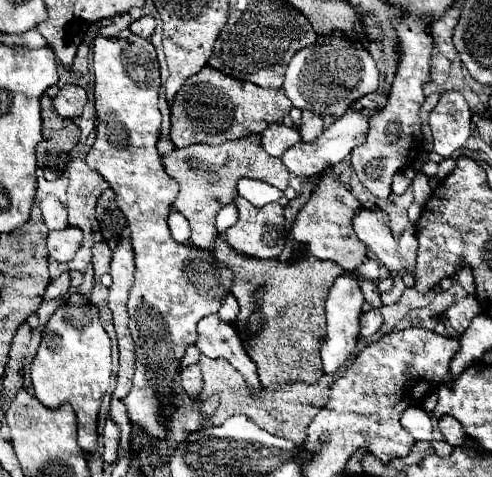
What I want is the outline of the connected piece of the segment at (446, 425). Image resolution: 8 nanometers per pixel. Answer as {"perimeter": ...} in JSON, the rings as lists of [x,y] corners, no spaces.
{"perimeter":[[[443,416],[441,422],[439,422],[439,430],[441,434],[445,436],[445,440],[451,444],[451,446],[465,446],[467,442],[467,434],[463,430],[463,426],[453,418],[453,416]]]}

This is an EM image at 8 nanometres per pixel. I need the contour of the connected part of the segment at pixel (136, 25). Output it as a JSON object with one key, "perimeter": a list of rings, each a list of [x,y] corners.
{"perimeter":[[[143,16],[143,18],[135,20],[135,22],[131,22],[129,30],[133,34],[141,36],[141,38],[149,38],[153,34],[153,30],[155,30],[155,18],[153,16]]]}

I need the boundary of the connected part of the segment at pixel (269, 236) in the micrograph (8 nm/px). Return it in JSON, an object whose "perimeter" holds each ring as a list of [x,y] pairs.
{"perimeter":[[[237,198],[239,206],[239,220],[235,226],[231,226],[227,234],[227,242],[241,254],[249,254],[251,258],[277,258],[283,252],[285,246],[285,218],[283,218],[283,206],[279,202],[271,202],[263,208],[255,208],[245,198]]]}

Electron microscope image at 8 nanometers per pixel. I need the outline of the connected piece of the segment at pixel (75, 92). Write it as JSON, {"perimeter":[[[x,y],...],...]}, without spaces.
{"perimeter":[[[73,84],[63,86],[63,88],[59,90],[59,94],[57,94],[57,98],[53,98],[53,106],[55,106],[57,114],[59,114],[61,118],[69,118],[69,120],[77,118],[77,116],[83,112],[85,102],[87,102],[87,92],[85,92],[85,88],[73,86]]]}

